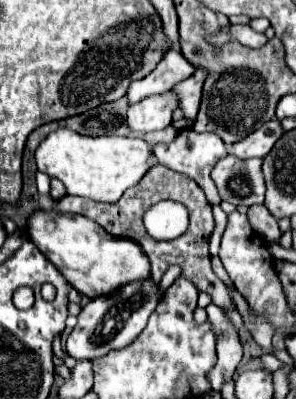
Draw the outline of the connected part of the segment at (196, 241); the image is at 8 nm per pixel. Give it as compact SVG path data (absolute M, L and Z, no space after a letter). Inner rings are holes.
M154 164L146 174L144 174L144 180L140 180L140 184L128 188L124 192L124 196L114 202L114 204L106 204L106 202L92 202L88 198L82 198L82 196L66 196L62 200L56 202L56 212L70 212L70 214L84 214L86 218L98 222L108 234L112 236L118 236L118 238L128 238L128 240L134 240L136 244L140 244L140 248L146 252L146 256L150 258L150 264L152 264L152 278L156 278L156 282L160 282L162 274L166 272L166 268L170 264L180 264L182 266L182 274L192 280L196 284L196 288L200 292L208 292L212 296L212 302L216 306L222 306L226 310L234 310L236 304L230 296L230 290L226 288L224 282L218 280L218 276L212 272L212 266L210 266L210 252L208 252L208 240L210 240L210 234L214 230L214 216L212 216L212 206L210 202L206 200L206 194L200 192L200 186L180 174L180 172L172 172L170 168L164 168L162 164ZM162 198L174 198L178 202L182 202L186 208L188 208L188 214L190 214L190 224L188 224L188 230L176 238L176 240L168 240L168 242L160 242L160 240L154 240L144 224L142 224L142 216L144 212L160 202Z

